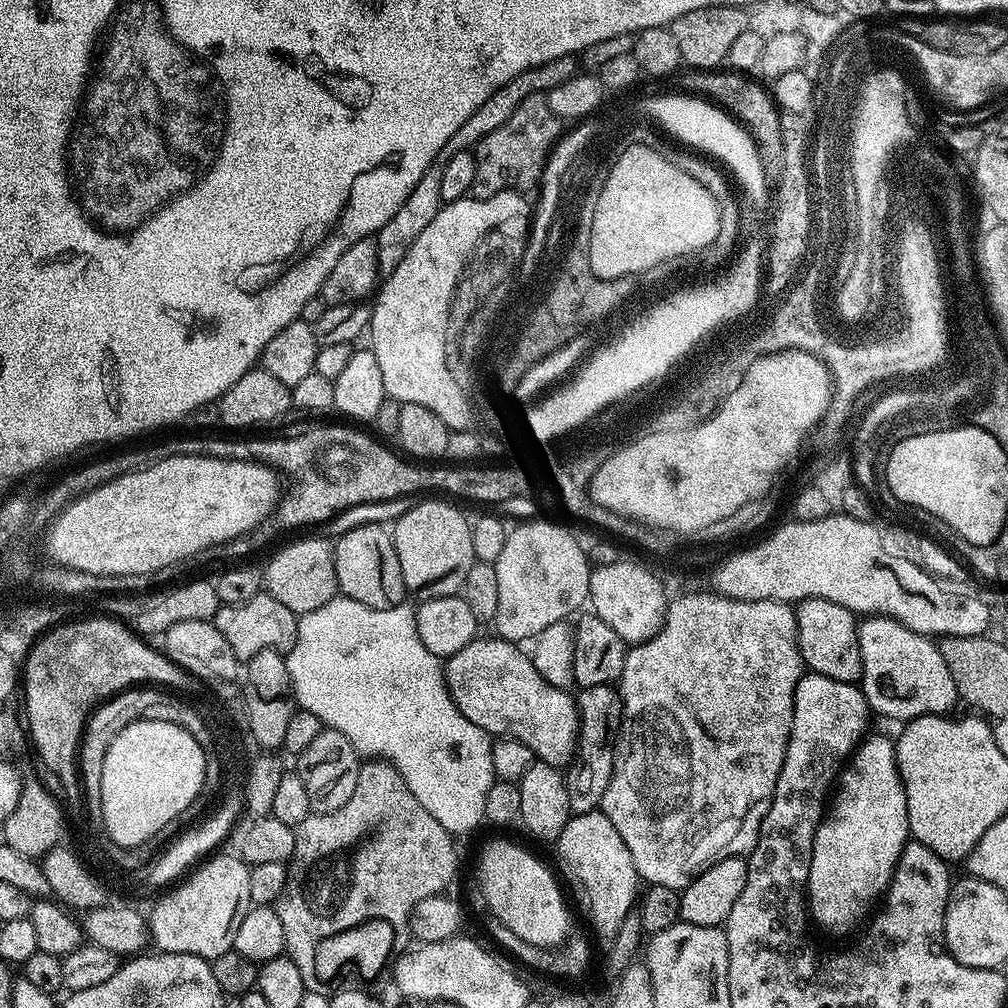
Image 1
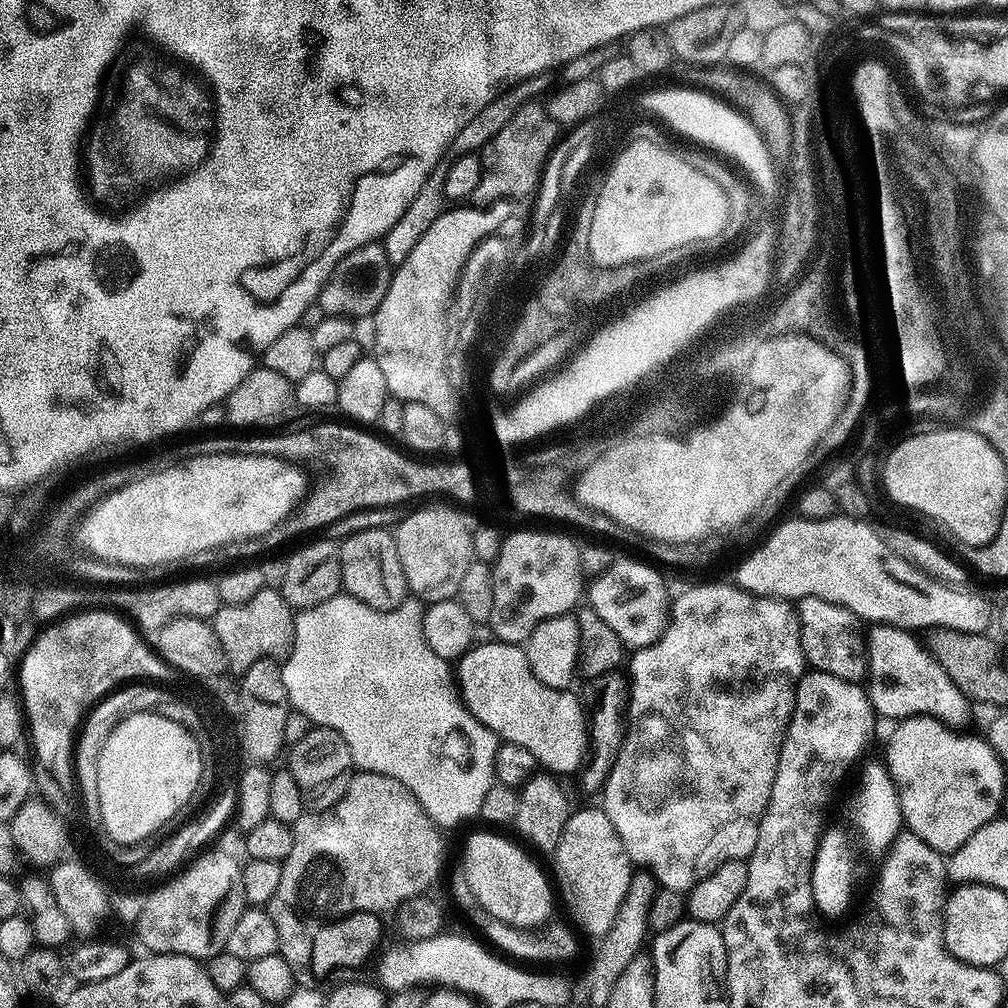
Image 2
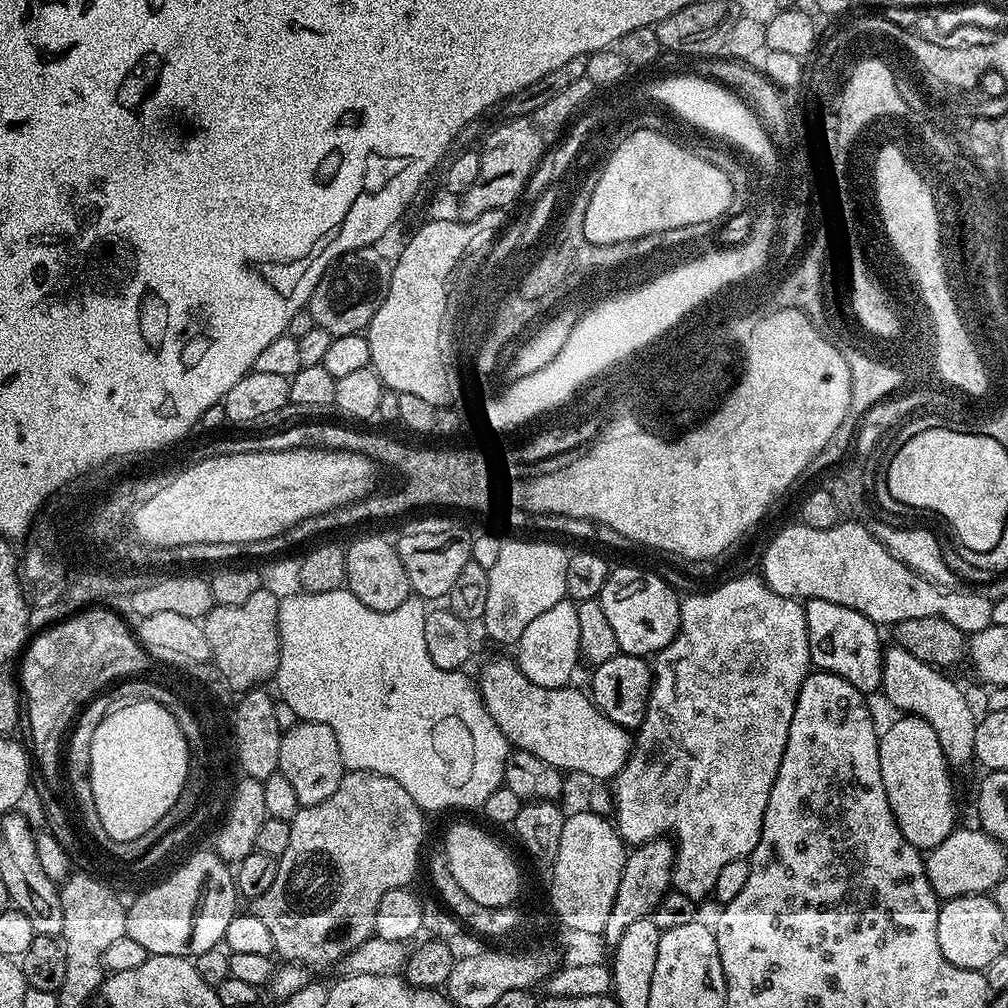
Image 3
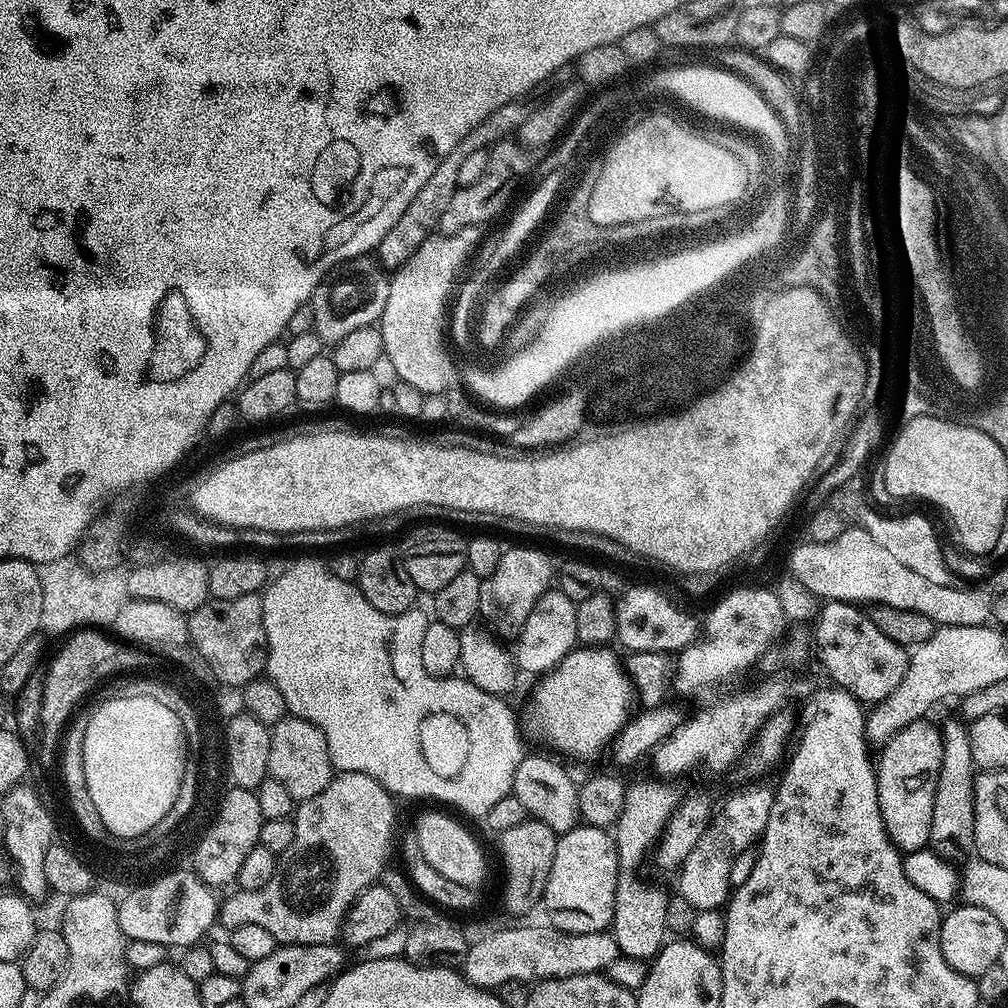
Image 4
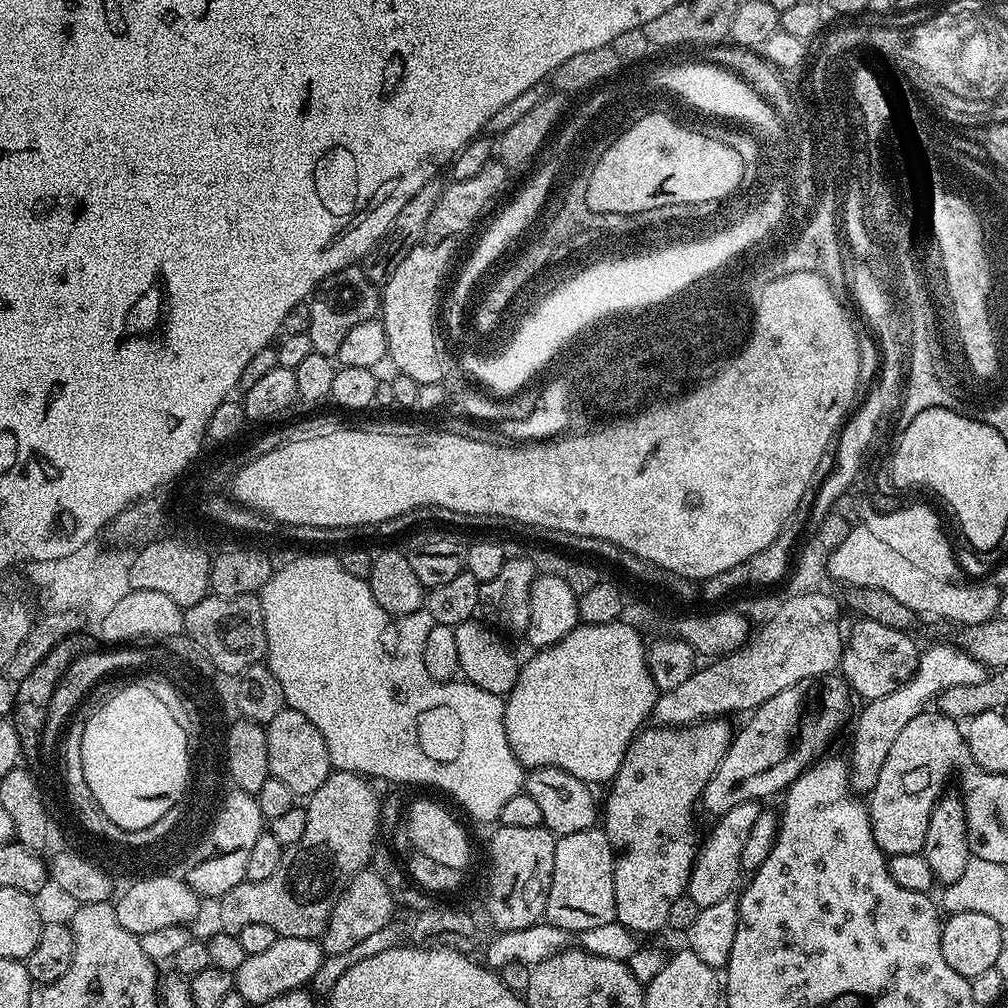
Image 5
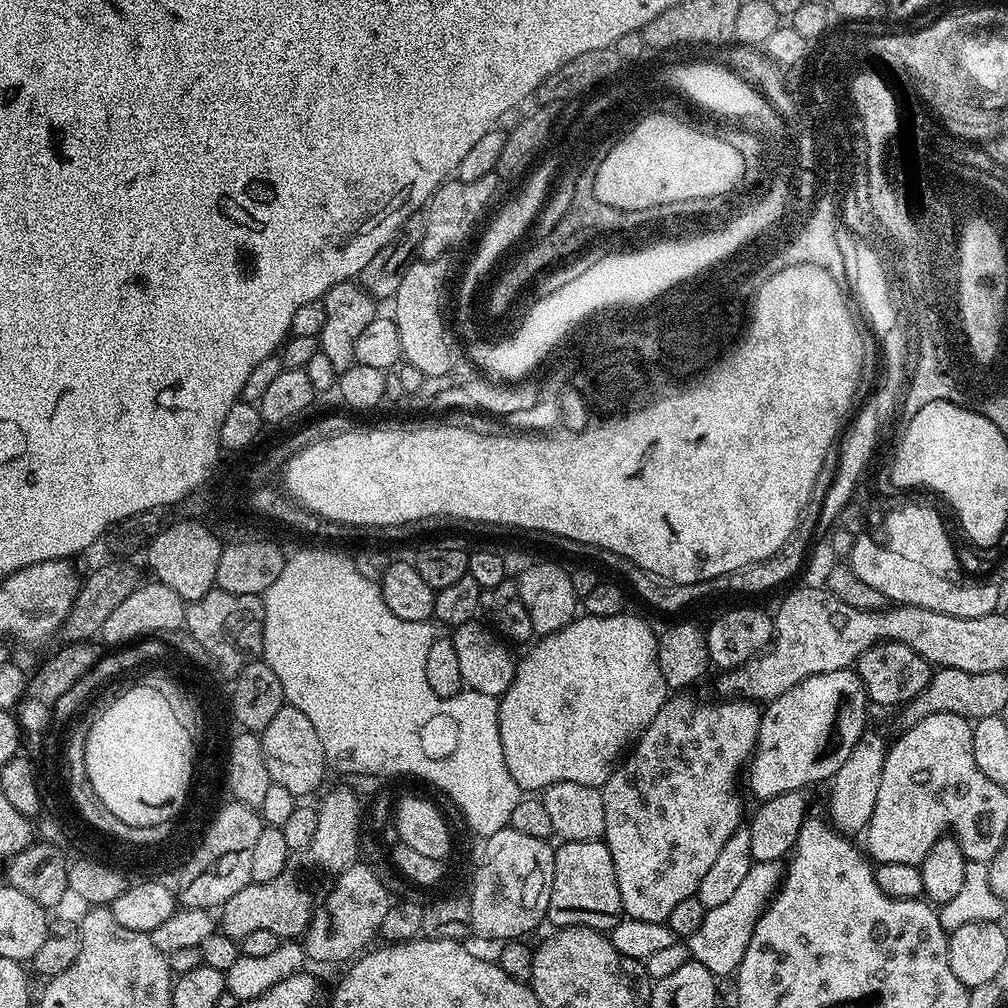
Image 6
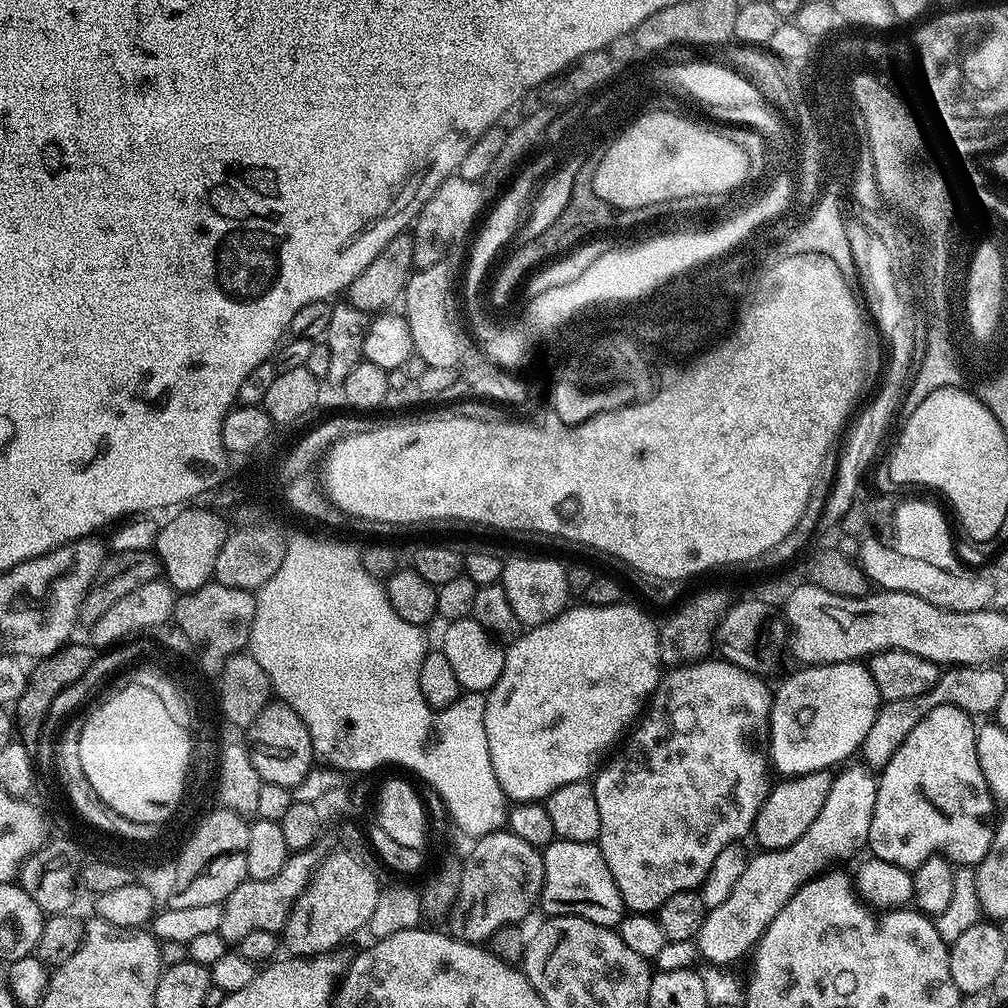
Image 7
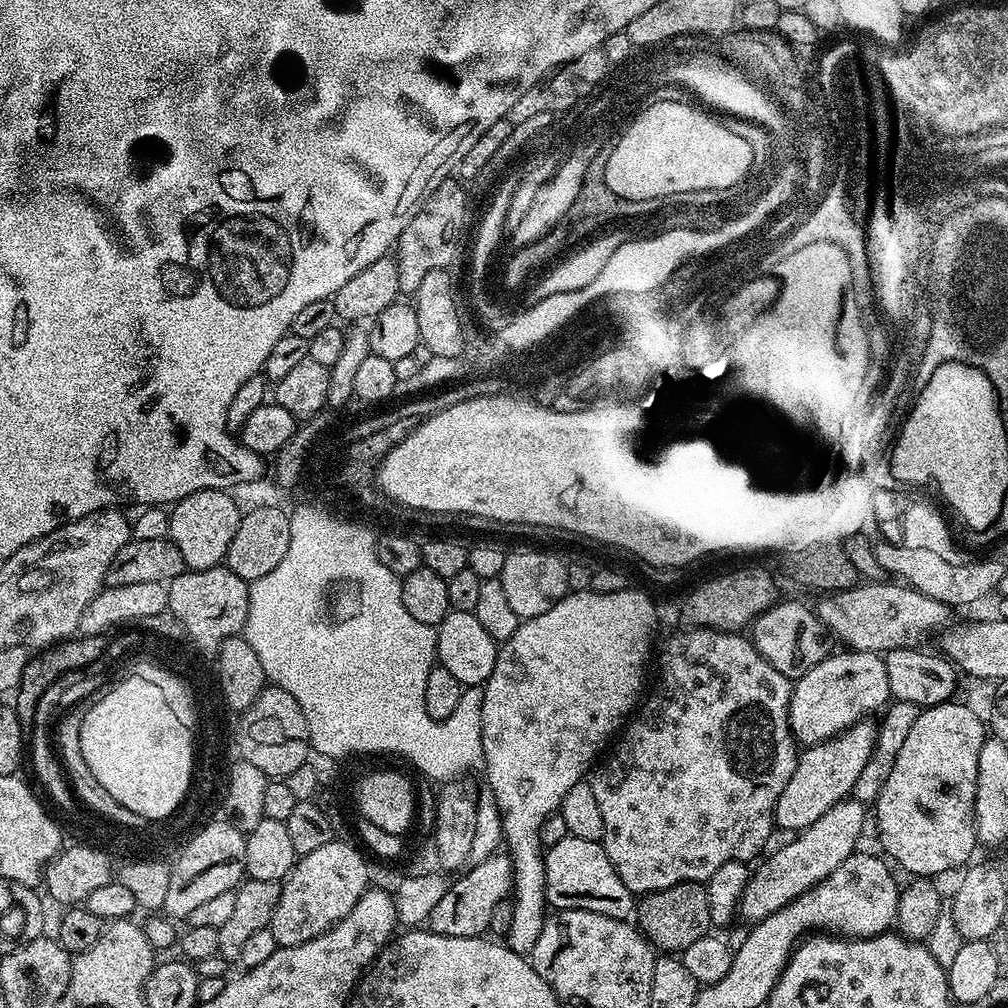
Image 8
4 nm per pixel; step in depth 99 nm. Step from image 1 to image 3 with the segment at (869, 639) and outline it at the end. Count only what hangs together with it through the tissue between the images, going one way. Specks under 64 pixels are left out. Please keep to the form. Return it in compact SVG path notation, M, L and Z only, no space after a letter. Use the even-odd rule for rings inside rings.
M895 646L884 649L884 669L880 688L884 696L899 711L911 714L930 722L934 726L934 734L938 734L938 742L942 742L944 756L953 769L964 768L974 760L974 730L978 719L972 713L972 704L968 696L939 668L914 658L914 654L906 654L906 650Z

